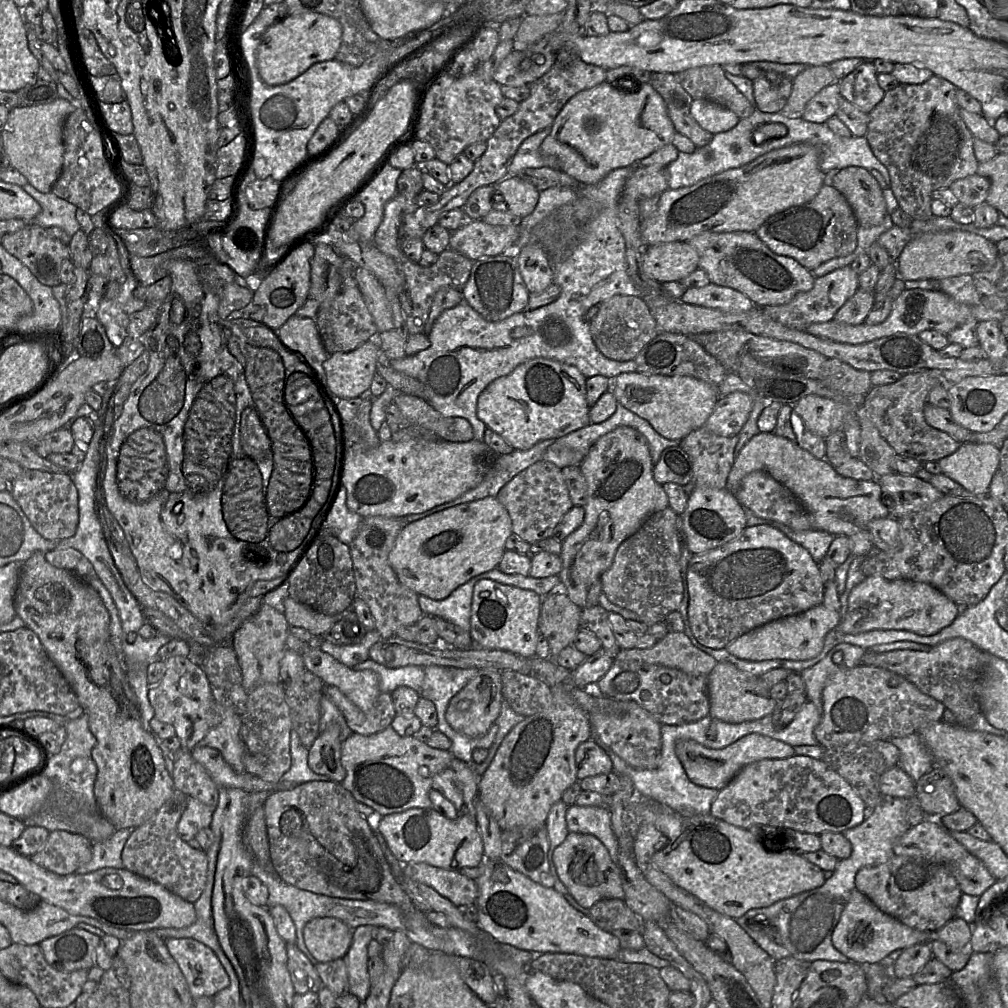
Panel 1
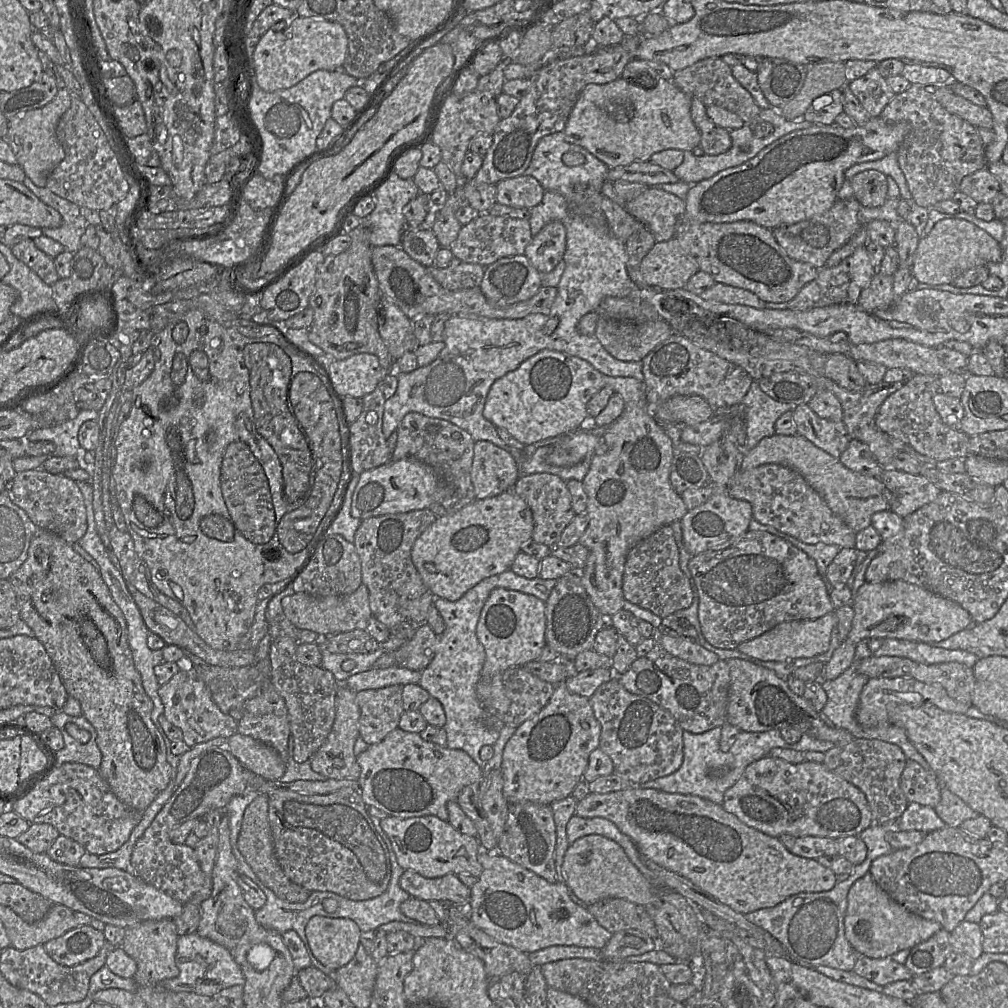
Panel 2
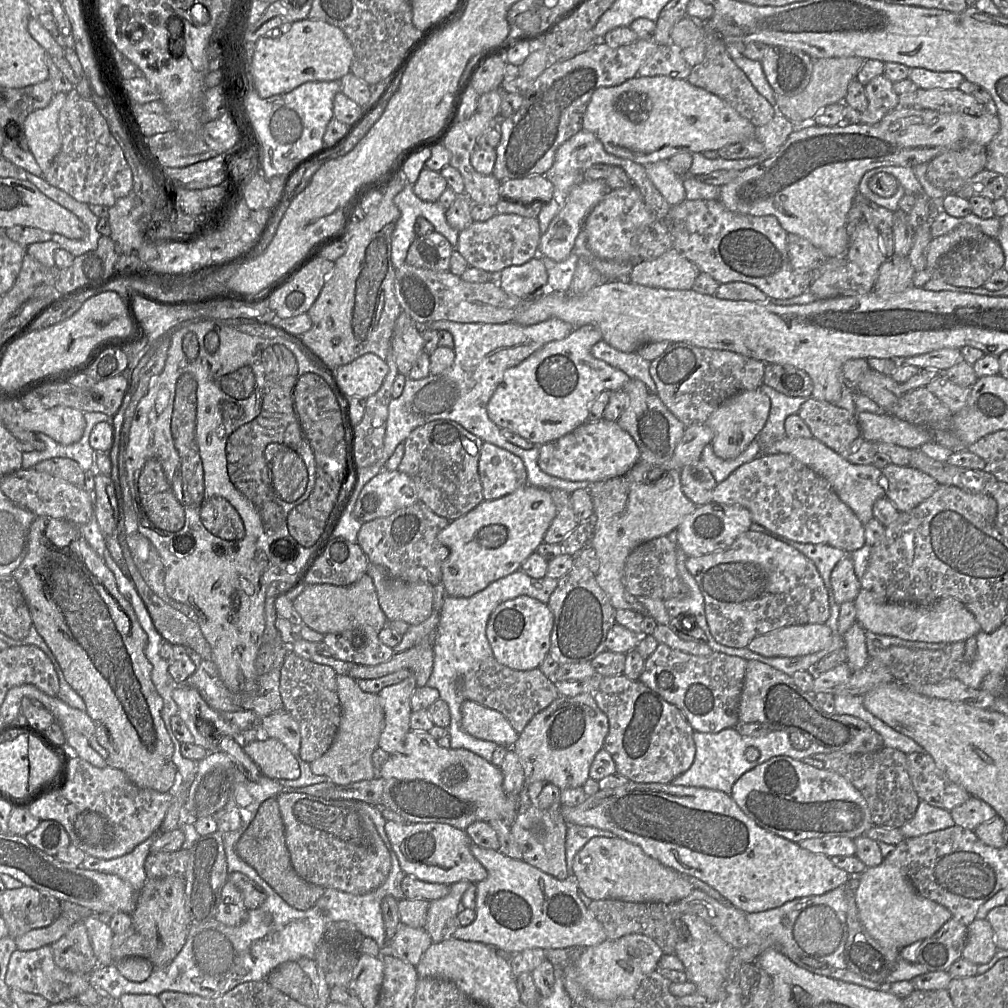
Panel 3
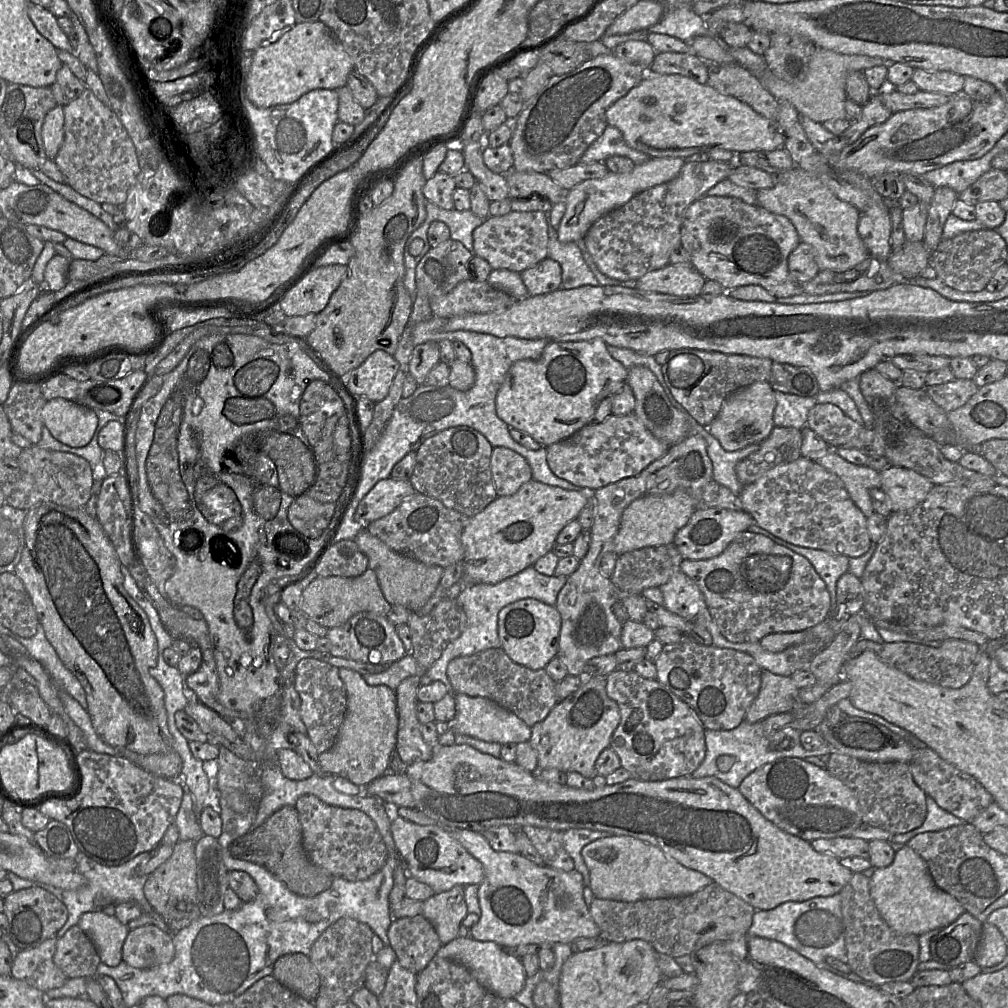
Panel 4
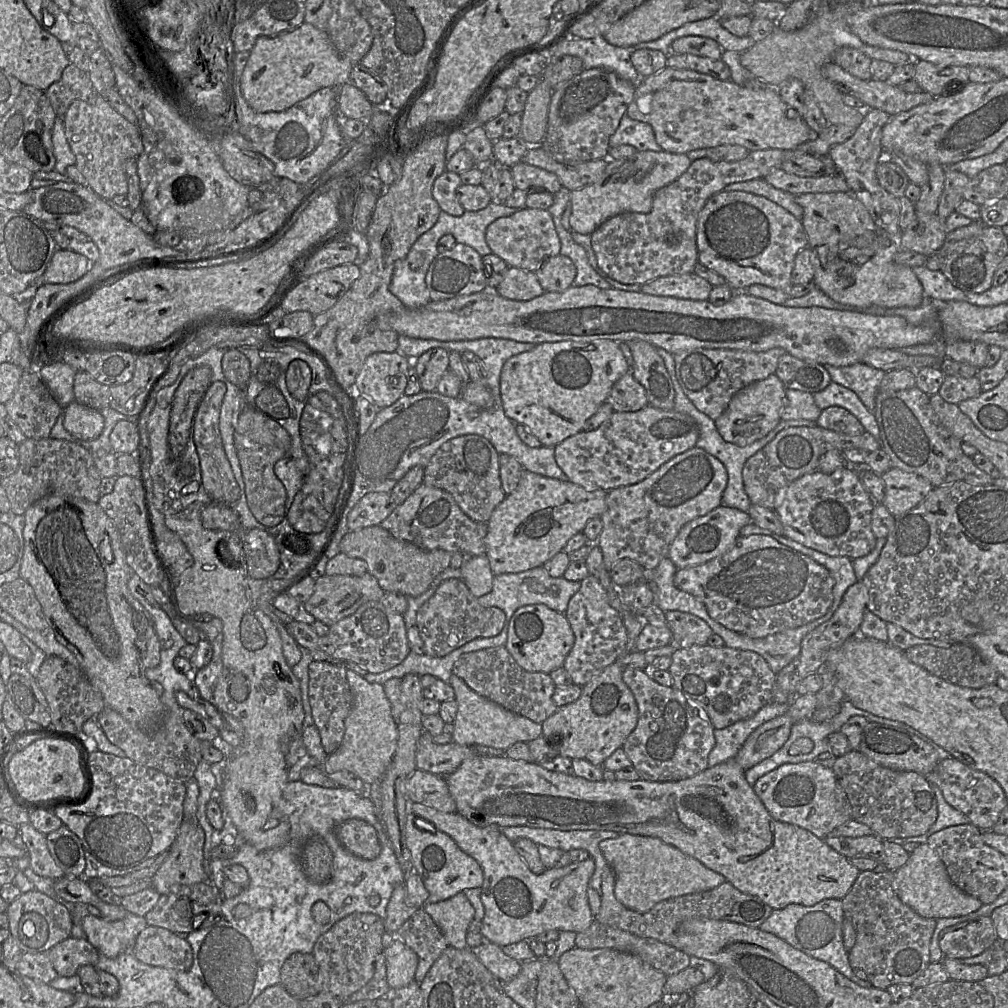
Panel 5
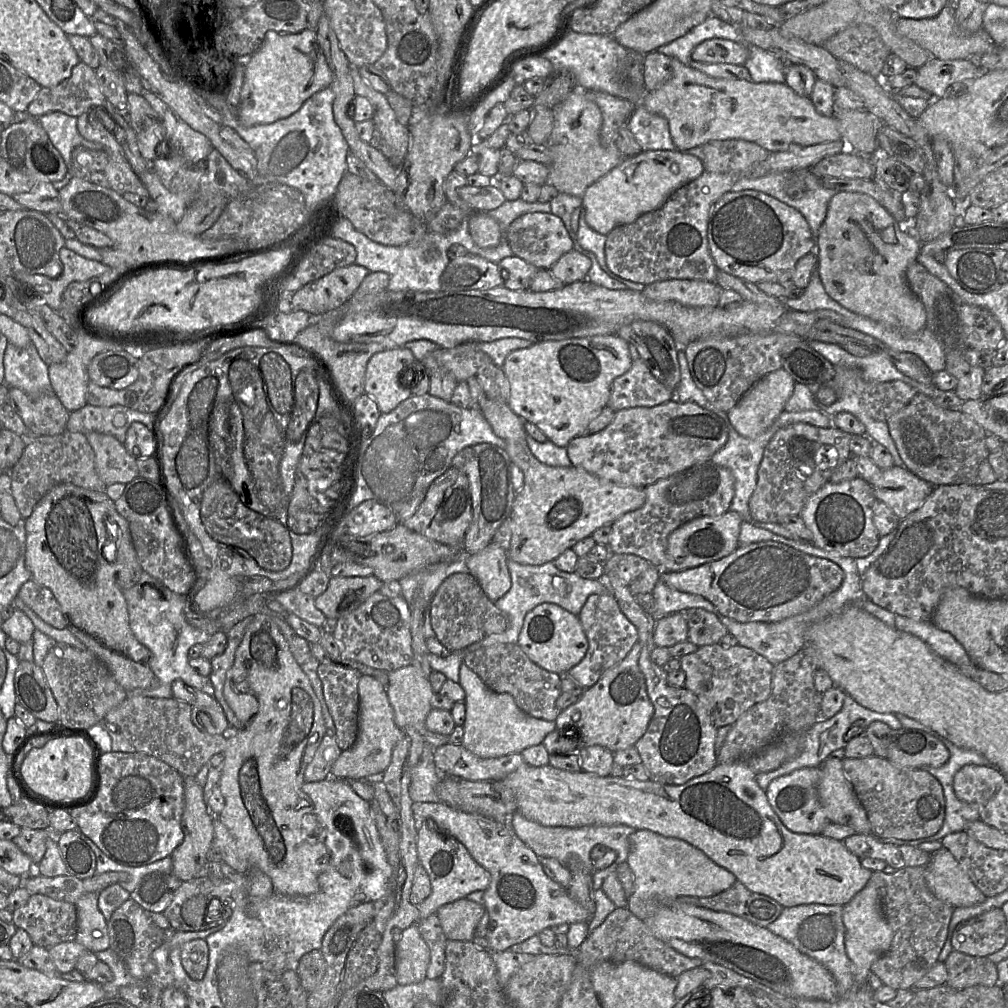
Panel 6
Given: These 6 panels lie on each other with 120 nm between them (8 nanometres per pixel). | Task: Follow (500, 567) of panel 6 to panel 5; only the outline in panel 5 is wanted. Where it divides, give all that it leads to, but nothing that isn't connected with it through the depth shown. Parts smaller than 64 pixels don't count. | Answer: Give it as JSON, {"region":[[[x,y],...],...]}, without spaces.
{"region":[[[485,554],[472,557],[460,569],[461,579],[475,597],[484,596],[492,590],[495,575]]]}

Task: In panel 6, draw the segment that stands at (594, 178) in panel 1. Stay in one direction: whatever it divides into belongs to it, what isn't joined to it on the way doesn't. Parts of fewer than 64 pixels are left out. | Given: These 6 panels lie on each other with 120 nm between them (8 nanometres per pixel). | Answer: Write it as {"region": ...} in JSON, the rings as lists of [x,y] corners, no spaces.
{"region":[[[671,58],[671,66],[672,77],[658,89],[646,92],[640,104],[667,119],[678,151],[715,140],[746,140],[770,153],[841,140],[837,120],[820,115],[810,97],[799,96],[785,83],[714,78],[676,58]]]}

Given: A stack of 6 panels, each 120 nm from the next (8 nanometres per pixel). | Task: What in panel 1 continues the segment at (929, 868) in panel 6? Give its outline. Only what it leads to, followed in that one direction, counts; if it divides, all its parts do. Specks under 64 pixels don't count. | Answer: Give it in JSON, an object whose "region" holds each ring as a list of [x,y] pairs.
{"region":[[[854,888],[850,892],[849,900],[833,930],[832,944],[852,962],[857,964],[873,964],[883,961],[884,958],[888,957],[895,950],[904,950],[916,944],[934,941],[932,932],[937,931],[921,931],[903,924],[896,918],[882,912],[866,895]]]}

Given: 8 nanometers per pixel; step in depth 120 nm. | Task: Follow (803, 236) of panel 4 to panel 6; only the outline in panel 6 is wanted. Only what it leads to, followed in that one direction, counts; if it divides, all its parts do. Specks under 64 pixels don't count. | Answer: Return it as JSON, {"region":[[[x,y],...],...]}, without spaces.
{"region":[[[859,192],[834,194],[828,204],[825,220],[815,237],[815,244],[818,247],[815,270],[827,294],[842,307],[907,333],[916,333],[926,327],[925,307],[906,280],[906,269],[917,259],[922,243],[874,198]]]}

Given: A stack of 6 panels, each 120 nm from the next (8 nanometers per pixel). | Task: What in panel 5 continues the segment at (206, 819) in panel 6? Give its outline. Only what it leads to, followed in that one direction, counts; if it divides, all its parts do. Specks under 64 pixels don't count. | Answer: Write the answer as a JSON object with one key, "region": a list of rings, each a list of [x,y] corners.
{"region":[[[183,819],[167,858],[152,876],[151,886],[164,895],[181,885],[209,881],[204,869],[204,842],[205,833],[197,820]]]}

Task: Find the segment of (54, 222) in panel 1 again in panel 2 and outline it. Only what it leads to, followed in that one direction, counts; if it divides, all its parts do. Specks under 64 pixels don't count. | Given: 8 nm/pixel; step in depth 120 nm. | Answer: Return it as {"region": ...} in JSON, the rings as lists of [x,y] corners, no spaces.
{"region":[[[25,177],[23,184],[42,202],[57,210],[62,216],[62,224],[58,228],[41,228],[43,235],[62,244],[66,251],[75,254],[82,247],[81,237],[85,233],[89,223],[80,212],[81,207],[51,192],[47,187],[38,187],[32,180]]]}

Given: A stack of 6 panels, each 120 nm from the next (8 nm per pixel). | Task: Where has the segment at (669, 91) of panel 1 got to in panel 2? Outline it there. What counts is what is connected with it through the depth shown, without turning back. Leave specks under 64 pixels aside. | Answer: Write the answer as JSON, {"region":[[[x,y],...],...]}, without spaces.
{"region":[[[692,98],[692,120],[700,132],[698,148],[707,155],[719,155],[732,146],[730,131],[716,126],[706,114],[706,106],[698,99]]]}

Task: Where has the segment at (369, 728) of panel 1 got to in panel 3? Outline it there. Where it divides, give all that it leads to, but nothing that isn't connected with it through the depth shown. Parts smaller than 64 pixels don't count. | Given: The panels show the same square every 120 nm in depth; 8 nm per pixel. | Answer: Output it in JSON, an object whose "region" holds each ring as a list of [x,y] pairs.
{"region":[[[411,674],[378,693],[385,714],[385,727],[378,748],[390,755],[403,752],[406,736],[411,731],[411,697],[417,687],[416,679]]]}

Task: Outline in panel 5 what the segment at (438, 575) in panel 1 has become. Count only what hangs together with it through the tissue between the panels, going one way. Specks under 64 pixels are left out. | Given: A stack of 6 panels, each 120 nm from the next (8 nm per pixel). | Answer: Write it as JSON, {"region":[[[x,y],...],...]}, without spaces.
{"region":[[[523,469],[516,489],[495,508],[487,524],[485,555],[493,574],[518,573],[542,566],[563,551],[567,541],[583,529],[587,522],[606,510],[607,491],[587,490],[570,481]]]}

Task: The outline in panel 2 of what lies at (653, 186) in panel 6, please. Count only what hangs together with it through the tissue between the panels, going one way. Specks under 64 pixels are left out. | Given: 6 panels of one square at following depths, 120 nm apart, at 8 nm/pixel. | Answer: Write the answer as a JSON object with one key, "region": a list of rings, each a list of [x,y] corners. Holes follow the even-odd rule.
{"region":[[[606,181],[601,193],[617,204],[625,206],[632,216],[646,226],[656,242],[674,238],[678,223],[685,214],[684,200],[660,187],[650,187],[626,203],[616,195],[613,182]],[[552,221],[542,228],[533,237],[532,241],[525,249],[524,255],[528,258],[533,267],[541,274],[551,272],[563,259],[566,250],[566,228],[560,221]]]}

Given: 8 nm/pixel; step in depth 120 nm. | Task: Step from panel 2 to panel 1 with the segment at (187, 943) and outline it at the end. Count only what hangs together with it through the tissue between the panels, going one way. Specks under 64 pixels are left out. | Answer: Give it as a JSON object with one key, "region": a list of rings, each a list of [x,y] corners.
{"region":[[[192,938],[165,939],[166,947],[179,966],[193,999],[213,997],[230,984],[216,954]]]}

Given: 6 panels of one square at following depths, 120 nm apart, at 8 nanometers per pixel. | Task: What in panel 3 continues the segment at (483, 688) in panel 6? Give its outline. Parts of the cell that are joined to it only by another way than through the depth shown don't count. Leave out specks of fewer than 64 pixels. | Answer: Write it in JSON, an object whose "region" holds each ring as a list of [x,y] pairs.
{"region":[[[472,700],[461,705],[462,728],[471,736],[512,748],[519,738],[509,721],[500,712]]]}

